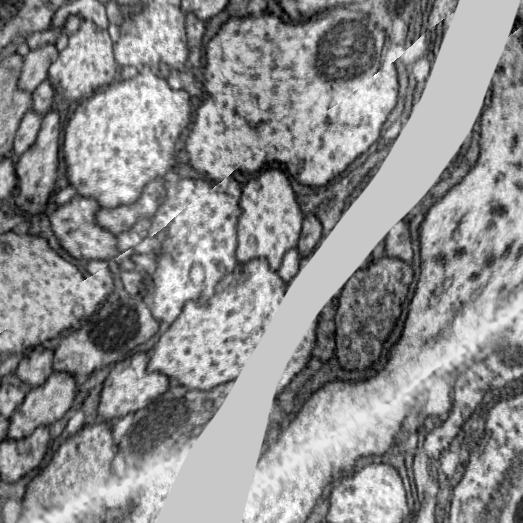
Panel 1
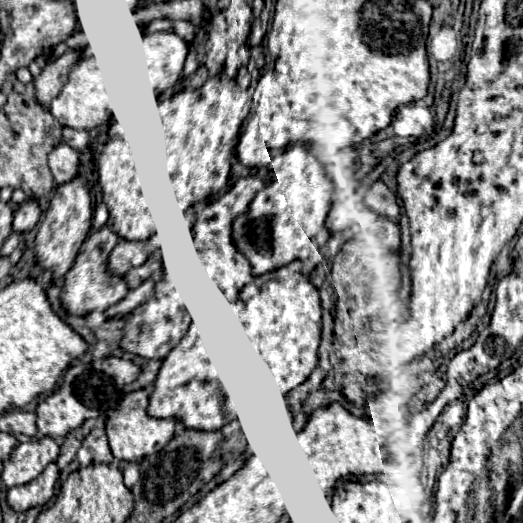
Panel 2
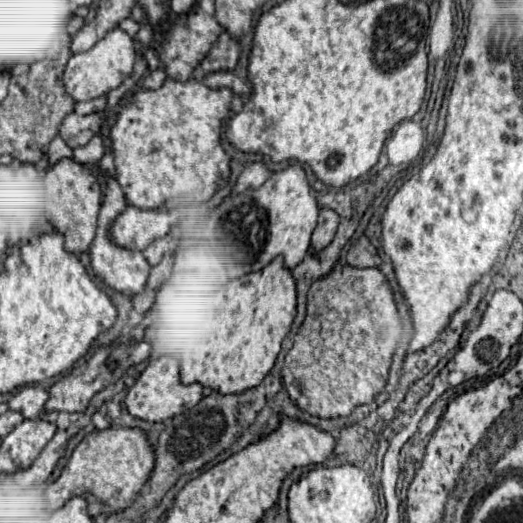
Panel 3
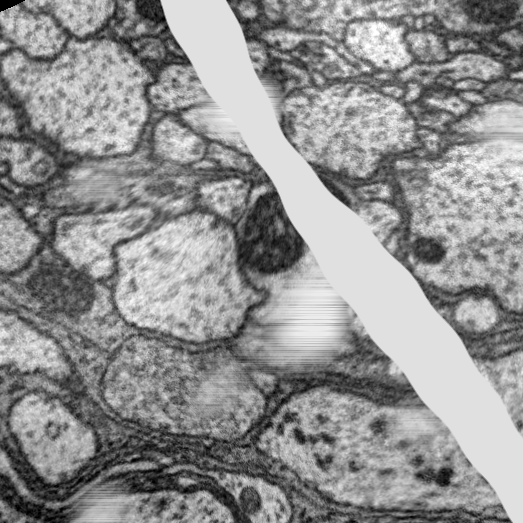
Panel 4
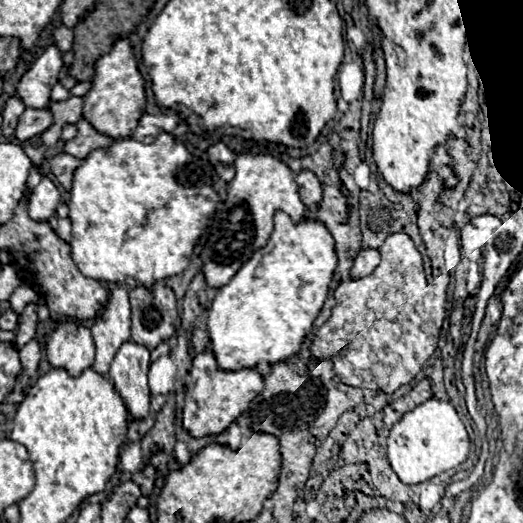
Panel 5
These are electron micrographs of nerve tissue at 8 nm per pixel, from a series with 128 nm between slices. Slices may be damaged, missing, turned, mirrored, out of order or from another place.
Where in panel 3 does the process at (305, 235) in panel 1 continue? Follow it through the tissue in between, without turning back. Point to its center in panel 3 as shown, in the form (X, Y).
(324, 235)

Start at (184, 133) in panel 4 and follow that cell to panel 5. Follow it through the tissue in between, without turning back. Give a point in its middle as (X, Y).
(129, 370)

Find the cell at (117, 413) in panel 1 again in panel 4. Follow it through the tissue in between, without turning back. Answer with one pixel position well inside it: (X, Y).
(86, 242)

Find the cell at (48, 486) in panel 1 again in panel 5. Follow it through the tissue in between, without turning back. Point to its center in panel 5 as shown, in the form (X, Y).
(232, 478)

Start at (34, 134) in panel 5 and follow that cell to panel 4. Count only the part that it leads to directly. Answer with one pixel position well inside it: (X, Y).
(427, 48)

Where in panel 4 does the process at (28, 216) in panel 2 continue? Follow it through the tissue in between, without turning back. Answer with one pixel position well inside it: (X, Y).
(247, 10)

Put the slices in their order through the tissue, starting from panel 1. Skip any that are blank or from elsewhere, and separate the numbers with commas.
1, 2, 3, 4, 5

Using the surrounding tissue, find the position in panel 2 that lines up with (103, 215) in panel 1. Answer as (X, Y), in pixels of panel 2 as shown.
(123, 242)

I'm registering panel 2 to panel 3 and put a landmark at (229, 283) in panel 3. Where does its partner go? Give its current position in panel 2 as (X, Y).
(251, 280)

